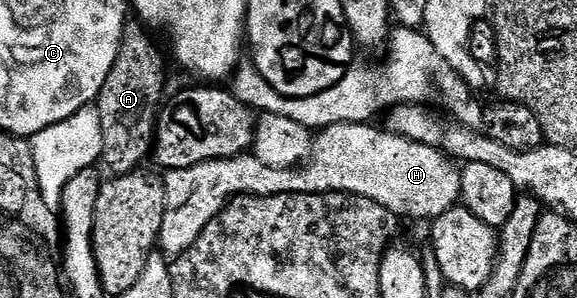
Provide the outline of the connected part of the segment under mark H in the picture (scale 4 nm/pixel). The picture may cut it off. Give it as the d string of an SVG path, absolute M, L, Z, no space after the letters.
M338 123L323 128L315 136L310 158L297 167L275 167L258 161L254 153L235 155L229 159L211 159L186 169L168 171L164 181L164 216L160 229L159 250L165 256L175 257L184 254L196 244L202 229L218 217L218 213L228 206L238 195L281 195L282 193L310 193L323 195L326 191L345 191L348 195L361 195L398 217L407 213L412 219L435 221L442 213L461 202L460 171L451 158L439 147L420 144L396 135L387 129L379 131L372 123Z

